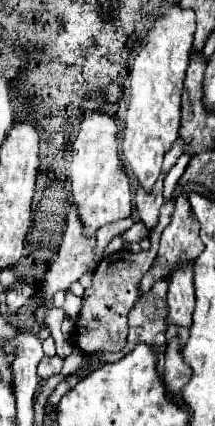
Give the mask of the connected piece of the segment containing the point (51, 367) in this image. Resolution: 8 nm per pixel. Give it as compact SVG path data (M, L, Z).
M43 357L43 363L39 363L39 377L47 379L53 375L59 375L63 369L63 359L61 357Z

